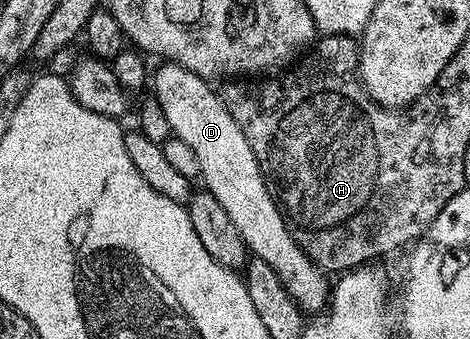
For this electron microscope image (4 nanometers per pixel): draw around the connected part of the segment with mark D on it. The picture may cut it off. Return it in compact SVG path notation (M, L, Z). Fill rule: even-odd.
M173 63L159 65L162 66L155 73L153 70L152 73L153 96L158 98L160 107L164 109L164 113L168 117L173 136L184 139L184 143L188 143L188 147L192 147L192 151L196 154L196 160L200 162L201 180L206 180L205 188L212 195L216 195L216 199L223 205L224 211L228 211L232 223L236 223L236 231L240 231L240 235L244 239L247 250L254 257L264 259L264 263L268 263L272 267L272 271L276 271L276 275L280 275L280 283L284 283L288 295L292 295L298 308L307 314L314 313L310 315L321 314L328 304L331 291L328 281L326 285L327 274L319 269L314 264L314 260L296 243L294 233L292 229L289 229L291 226L288 224L287 218L279 209L274 196L271 195L265 179L262 178L260 163L256 159L244 131L240 131L236 119L232 119L232 115L226 109L226 104L222 102L216 89L210 86L213 84L207 78L197 77L192 71Z

